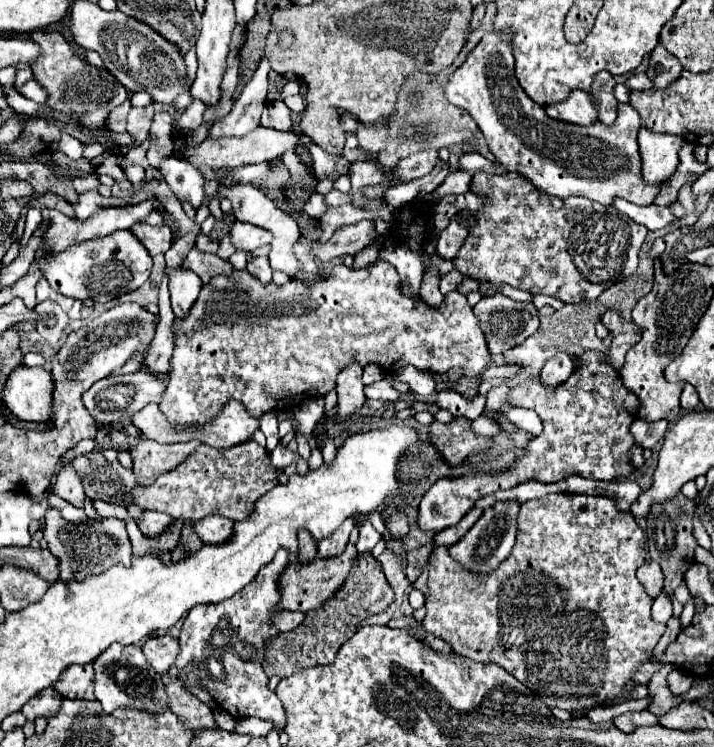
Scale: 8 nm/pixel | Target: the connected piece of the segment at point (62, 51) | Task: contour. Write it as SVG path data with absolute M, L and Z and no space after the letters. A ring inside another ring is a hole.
M35 31L31 37L43 49L43 55L33 63L33 79L37 79L49 91L47 105L81 121L85 127L107 129L107 113L127 99L127 89L119 83L119 79L111 71L93 67L77 57L61 33Z

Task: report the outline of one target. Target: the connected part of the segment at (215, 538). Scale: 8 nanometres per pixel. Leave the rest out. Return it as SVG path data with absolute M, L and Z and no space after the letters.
M207 515L193 523L193 529L203 543L225 543L233 533L233 521L219 515Z

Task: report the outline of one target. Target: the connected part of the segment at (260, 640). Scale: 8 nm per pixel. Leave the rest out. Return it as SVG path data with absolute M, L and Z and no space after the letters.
M279 549L275 559L269 565L261 567L257 579L245 585L237 595L233 595L233 599L225 599L225 603L193 607L183 623L177 655L179 669L185 663L197 663L201 687L207 689L211 697L219 703L219 707L233 715L233 719L259 717L271 721L277 731L285 729L285 709L279 697L269 691L269 679L261 669L261 663L265 657L265 639L279 633L267 623L267 619L277 611L277 579L281 577L281 571L287 563L289 553L285 549Z

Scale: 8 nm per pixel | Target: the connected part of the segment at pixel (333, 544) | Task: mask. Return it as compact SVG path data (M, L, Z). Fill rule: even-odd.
M349 517L337 527L337 531L333 531L333 535L321 539L319 541L319 557L339 555L345 549L347 541L349 541L349 533L353 531L353 527L355 527L355 521L353 521L353 517Z

